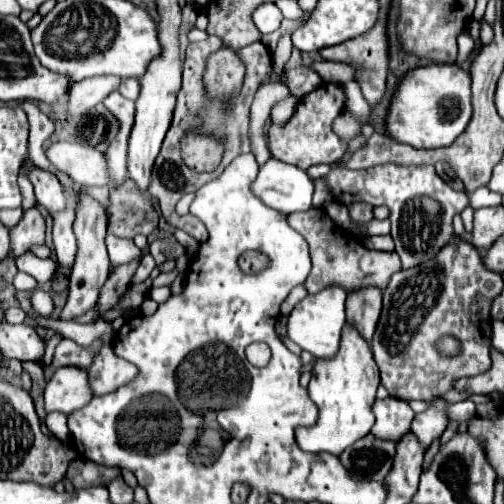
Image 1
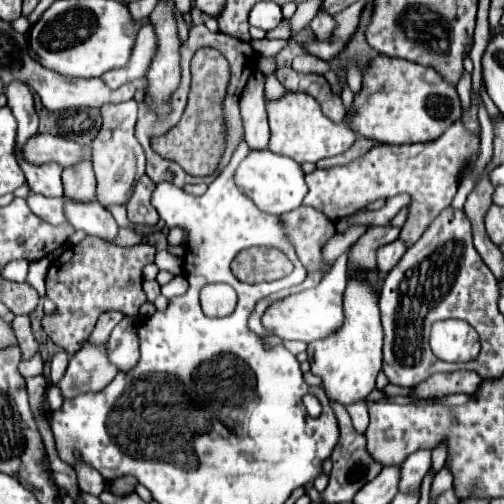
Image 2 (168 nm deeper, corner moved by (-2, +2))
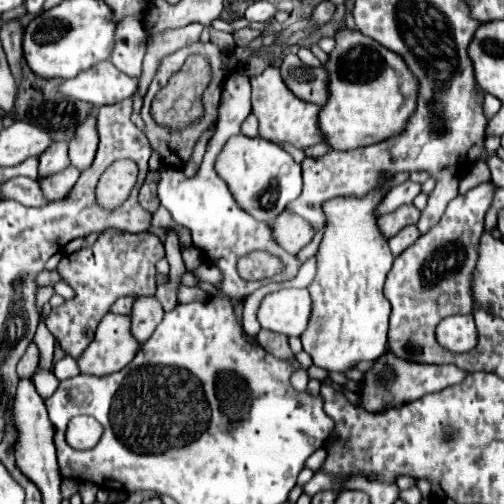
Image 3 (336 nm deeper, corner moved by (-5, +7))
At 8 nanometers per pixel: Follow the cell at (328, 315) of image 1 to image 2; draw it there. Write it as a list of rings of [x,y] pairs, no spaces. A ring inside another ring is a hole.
[[[347,252],[341,254],[329,274],[323,276],[321,284],[311,290],[303,290],[299,294],[287,296],[275,302],[263,316],[263,326],[273,330],[275,336],[281,340],[301,340],[301,342],[315,342],[335,334],[343,324],[343,292],[347,286]]]

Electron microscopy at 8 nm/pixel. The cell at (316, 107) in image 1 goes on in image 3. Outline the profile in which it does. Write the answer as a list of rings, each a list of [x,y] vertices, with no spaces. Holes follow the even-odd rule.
[[[268,67],[264,73],[252,77],[250,83],[252,83],[252,113],[258,119],[260,137],[268,141],[288,141],[298,149],[322,143],[322,137],[318,135],[318,125],[316,125],[316,113],[320,111],[320,107],[300,101],[284,85],[284,81],[280,81],[278,67]]]

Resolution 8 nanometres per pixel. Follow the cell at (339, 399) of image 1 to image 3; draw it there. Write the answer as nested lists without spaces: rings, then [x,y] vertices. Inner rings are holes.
[[[384,177],[376,189],[372,189],[366,197],[334,197],[322,205],[326,215],[324,237],[320,241],[320,249],[316,253],[316,277],[306,287],[312,297],[312,315],[308,319],[306,331],[300,335],[304,351],[312,357],[312,363],[326,371],[346,371],[352,369],[358,361],[374,361],[386,351],[386,333],[388,333],[388,315],[390,305],[382,293],[388,271],[392,269],[394,255],[388,247],[388,237],[380,233],[376,209],[386,197],[386,183],[392,177]]]

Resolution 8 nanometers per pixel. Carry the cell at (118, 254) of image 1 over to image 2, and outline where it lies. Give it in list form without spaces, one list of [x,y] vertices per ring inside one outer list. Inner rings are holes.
[[[65,202],[65,214],[71,226],[83,230],[85,234],[105,238],[111,244],[115,242],[119,226],[111,212],[99,202],[93,202],[93,206],[77,206],[77,202]]]

